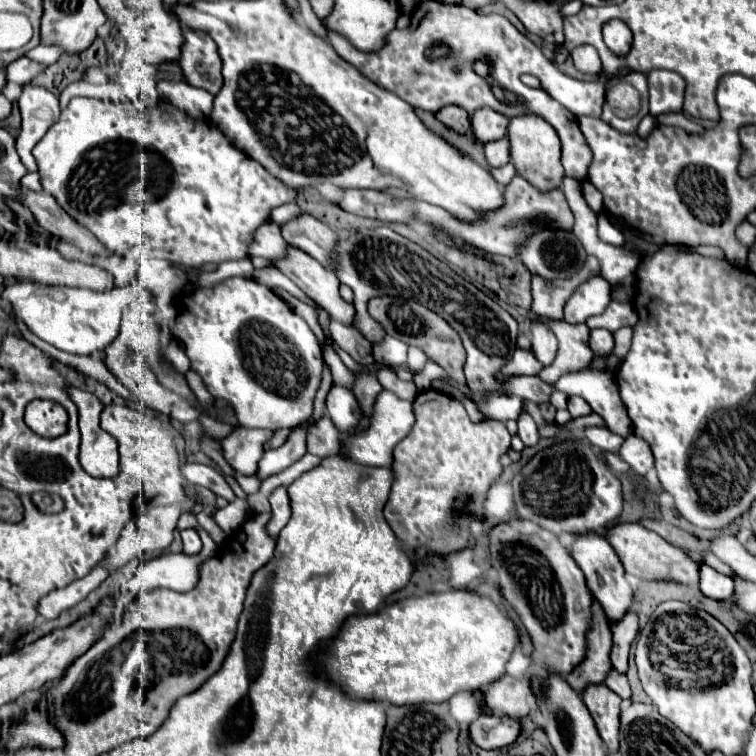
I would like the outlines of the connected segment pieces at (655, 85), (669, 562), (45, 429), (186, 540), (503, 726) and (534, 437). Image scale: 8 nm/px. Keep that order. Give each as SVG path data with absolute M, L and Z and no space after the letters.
M652 70L648 72L650 92L650 114L658 116L664 112L682 112L686 82L678 72Z
M620 524L606 528L606 538L616 550L624 570L644 580L676 580L682 584L698 584L700 582L700 564L694 562L684 550L668 544L656 532L644 528L642 524Z
M32 400L26 406L26 424L40 436L56 438L66 434L68 414L52 400Z
M182 530L180 532L180 536L182 536L182 544L184 544L184 552L186 554L198 554L200 550L202 550L202 542L200 542L200 536L198 536L198 532L196 530Z
M482 714L470 724L472 742L484 750L510 746L518 738L520 730L522 726L518 718L496 714Z
M522 412L522 416L518 418L518 436L524 442L524 446L536 446L540 436L538 436L538 426L536 422L530 418L528 412Z

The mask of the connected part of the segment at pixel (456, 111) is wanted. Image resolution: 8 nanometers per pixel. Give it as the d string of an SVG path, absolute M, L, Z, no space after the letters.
M444 106L440 112L436 112L436 116L446 126L452 126L452 130L456 130L458 134L470 132L470 114L460 106Z

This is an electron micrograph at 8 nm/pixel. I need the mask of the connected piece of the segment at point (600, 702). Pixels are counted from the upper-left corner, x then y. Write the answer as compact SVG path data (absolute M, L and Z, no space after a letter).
M592 686L582 694L582 700L596 722L596 728L608 748L608 754L618 752L618 728L620 728L620 696L608 686Z

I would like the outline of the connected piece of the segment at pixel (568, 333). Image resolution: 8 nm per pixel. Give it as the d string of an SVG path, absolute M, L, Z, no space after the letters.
M548 322L552 332L556 334L559 348L553 363L544 367L539 376L548 384L554 384L562 374L570 372L582 372L588 370L588 366L594 362L596 354L588 346L590 330L586 324L580 326L568 326L568 322Z

